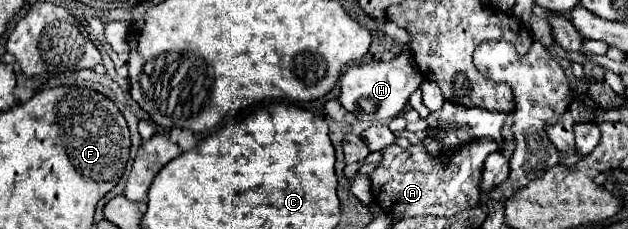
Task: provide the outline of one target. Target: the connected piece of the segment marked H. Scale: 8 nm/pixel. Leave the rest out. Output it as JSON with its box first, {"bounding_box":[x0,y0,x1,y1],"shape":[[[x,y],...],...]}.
{"bounding_box":[340,53,422,123],"shape":[[[410,53],[398,55],[390,63],[376,61],[376,63],[350,65],[340,79],[340,103],[342,107],[346,107],[346,111],[354,113],[358,121],[382,123],[406,111],[408,97],[418,89],[420,83],[422,83],[422,75]]]}

